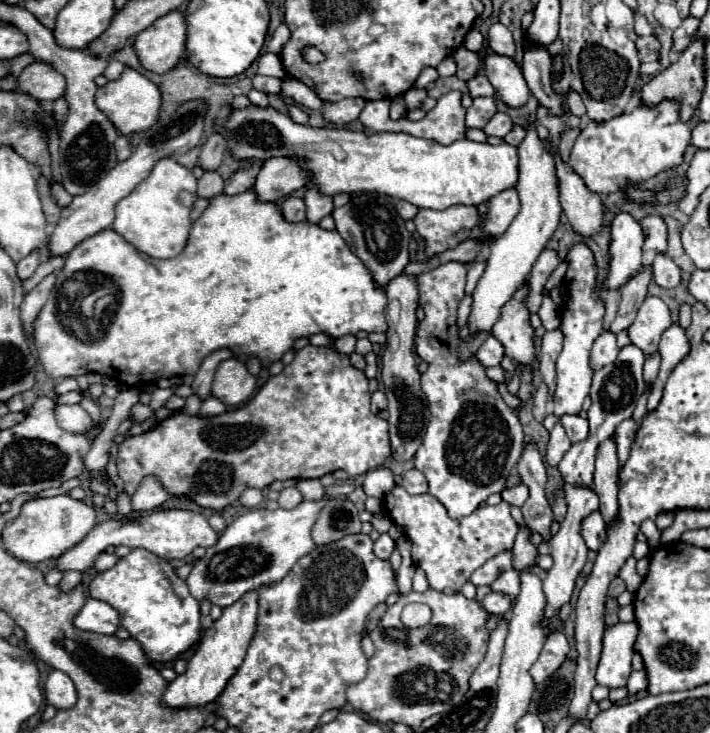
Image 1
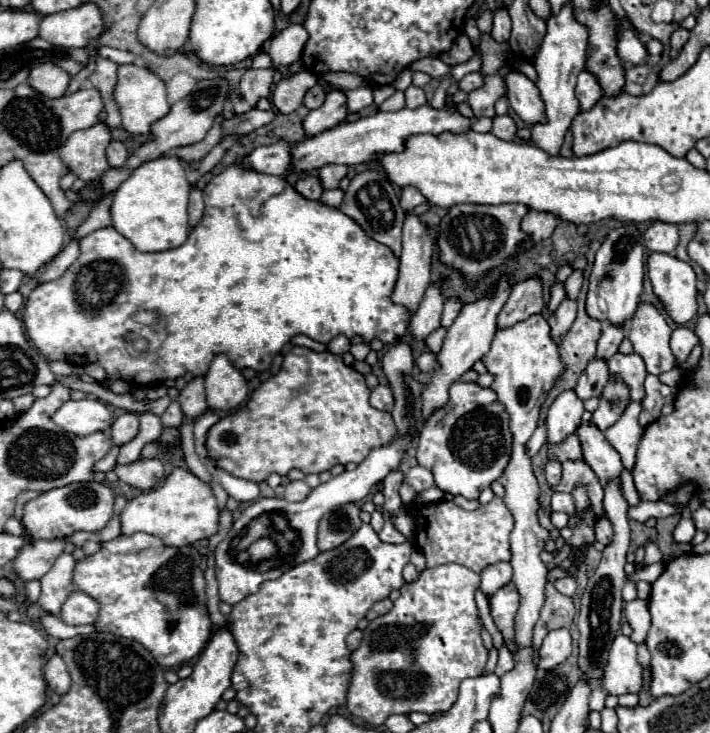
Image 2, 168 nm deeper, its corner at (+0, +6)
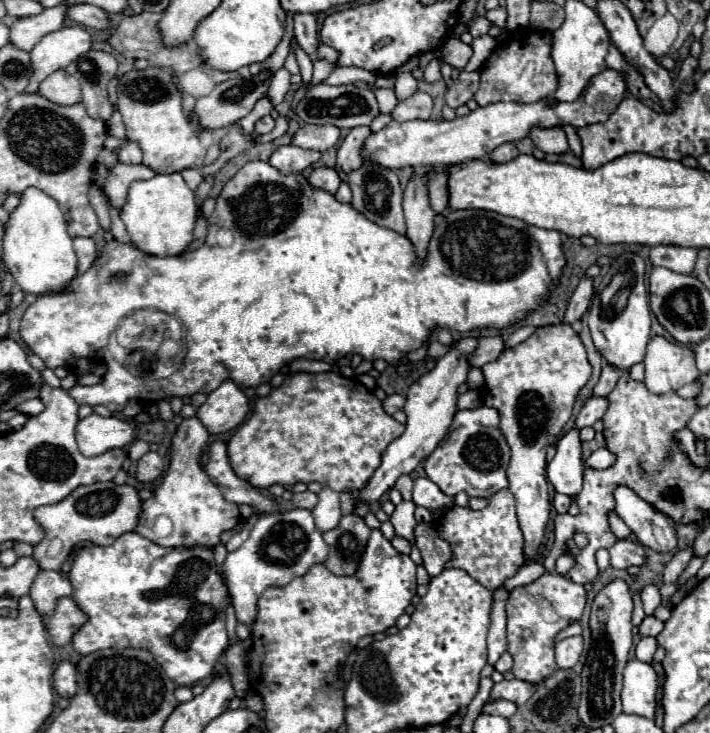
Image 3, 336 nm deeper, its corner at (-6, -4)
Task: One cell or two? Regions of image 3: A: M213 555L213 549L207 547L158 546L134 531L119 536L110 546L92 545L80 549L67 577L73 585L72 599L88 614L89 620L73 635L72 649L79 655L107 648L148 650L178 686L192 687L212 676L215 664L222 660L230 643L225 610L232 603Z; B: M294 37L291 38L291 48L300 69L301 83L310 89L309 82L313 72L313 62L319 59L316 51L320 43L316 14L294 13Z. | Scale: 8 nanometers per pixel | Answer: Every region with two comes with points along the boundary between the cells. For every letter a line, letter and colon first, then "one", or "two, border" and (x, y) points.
A: one
B: two, border (294, 36), (298, 45), (313, 61)

